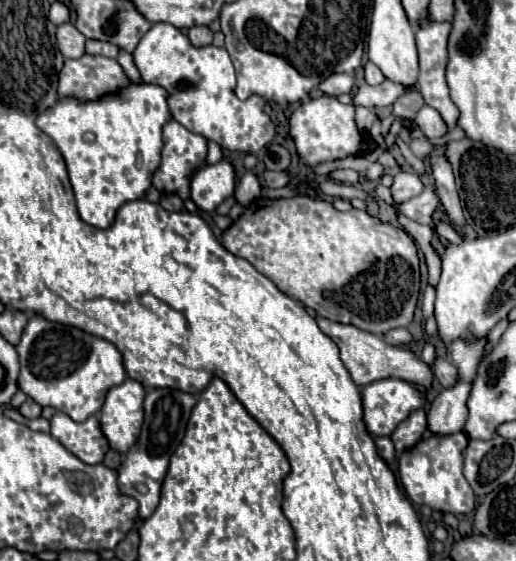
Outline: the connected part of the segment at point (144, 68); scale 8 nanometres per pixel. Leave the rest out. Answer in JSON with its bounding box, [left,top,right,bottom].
[132,23,274,153]

